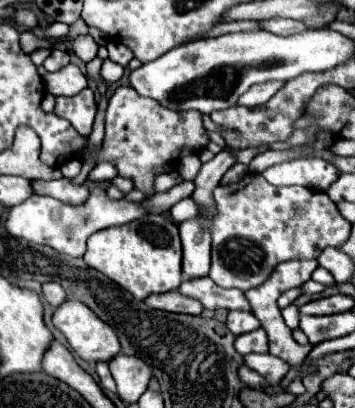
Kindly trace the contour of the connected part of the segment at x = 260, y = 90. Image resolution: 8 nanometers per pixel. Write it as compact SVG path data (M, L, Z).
M267 81L267 83L255 85L243 95L243 99L239 99L239 105L245 105L245 107L265 105L281 87L283 87L283 83L279 83L279 81Z

